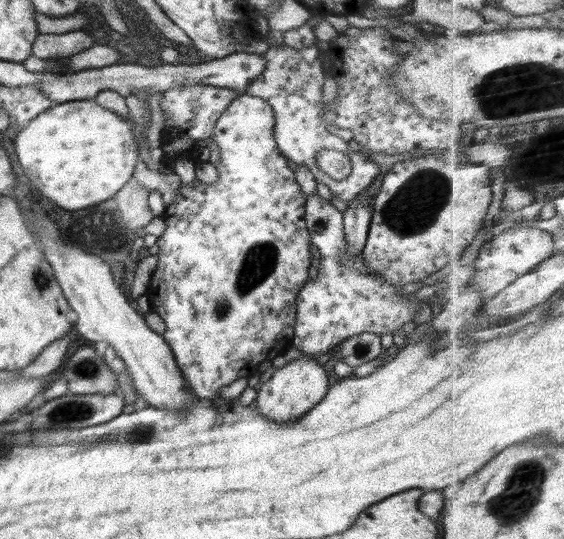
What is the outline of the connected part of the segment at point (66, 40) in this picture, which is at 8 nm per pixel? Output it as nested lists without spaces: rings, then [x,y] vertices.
[[[83,29],[62,34],[38,33],[32,44],[32,55],[41,59],[69,57],[92,47],[95,44],[94,39]]]

